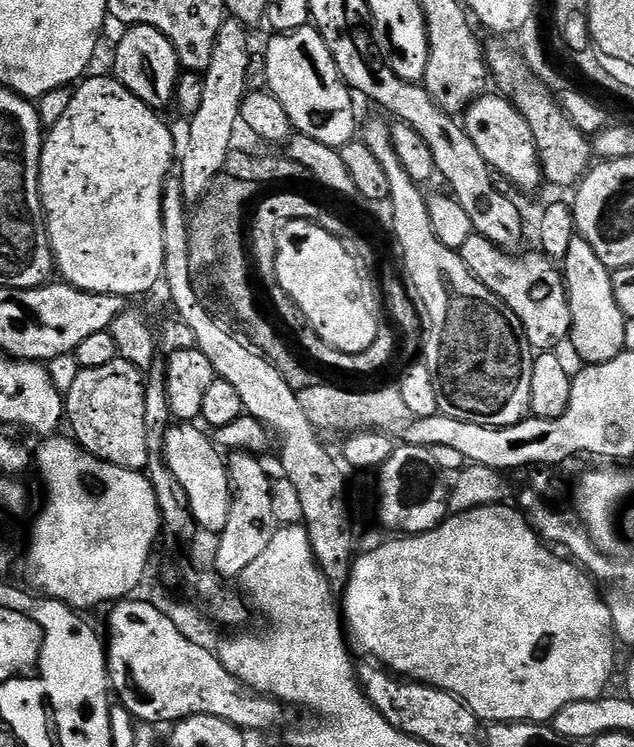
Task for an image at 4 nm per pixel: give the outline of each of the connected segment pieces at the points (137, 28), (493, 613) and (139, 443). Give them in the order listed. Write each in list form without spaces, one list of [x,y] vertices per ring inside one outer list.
[[[131,25],[125,32],[116,44],[111,71],[115,79],[142,102],[157,110],[164,110],[167,104],[169,107],[176,99],[176,84],[182,73],[178,54],[166,36],[152,26]]]
[[[505,502],[502,504],[491,504],[490,506],[482,506],[475,508],[469,512],[457,512],[449,515],[447,518],[440,521],[436,528],[431,528],[429,532],[417,532],[415,534],[404,534],[399,538],[392,538],[396,540],[388,540],[385,544],[380,544],[377,548],[369,550],[365,556],[357,555],[352,561],[352,569],[349,574],[348,584],[345,585],[342,591],[344,597],[344,604],[342,600],[342,624],[346,629],[347,639],[350,641],[351,647],[356,648],[360,652],[365,652],[365,657],[371,658],[375,663],[385,667],[389,672],[409,680],[416,681],[417,684],[429,684],[435,688],[446,690],[450,694],[458,697],[464,705],[474,715],[476,719],[488,724],[523,724],[525,722],[530,724],[548,724],[558,714],[558,710],[562,710],[566,706],[570,706],[574,702],[586,702],[587,700],[599,700],[605,695],[604,692],[608,688],[608,683],[612,680],[612,671],[616,668],[616,648],[618,649],[618,641],[615,630],[612,628],[612,620],[610,610],[607,608],[607,602],[604,601],[603,595],[598,591],[597,585],[590,579],[588,572],[581,570],[571,559],[555,556],[553,549],[547,543],[537,536],[536,532],[527,524],[524,514],[516,506]]]
[[[119,358],[106,362],[106,366],[80,368],[77,373],[68,392],[66,388],[66,424],[72,427],[76,443],[107,464],[144,470],[147,466],[145,373]]]

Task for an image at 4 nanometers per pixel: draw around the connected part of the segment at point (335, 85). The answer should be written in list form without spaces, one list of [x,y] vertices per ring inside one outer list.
[[[305,26],[271,38],[273,40],[264,52],[267,91],[274,93],[278,102],[286,106],[286,114],[290,114],[293,129],[310,138],[318,138],[318,142],[326,142],[326,146],[337,150],[357,139],[358,120],[356,124],[353,93],[340,76],[338,66],[319,30],[315,26]]]

